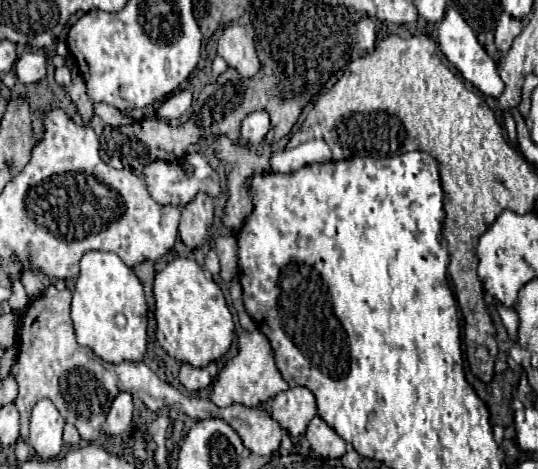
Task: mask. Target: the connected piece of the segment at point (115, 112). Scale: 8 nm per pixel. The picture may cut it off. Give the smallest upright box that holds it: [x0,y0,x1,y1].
[94,102,136,126]

